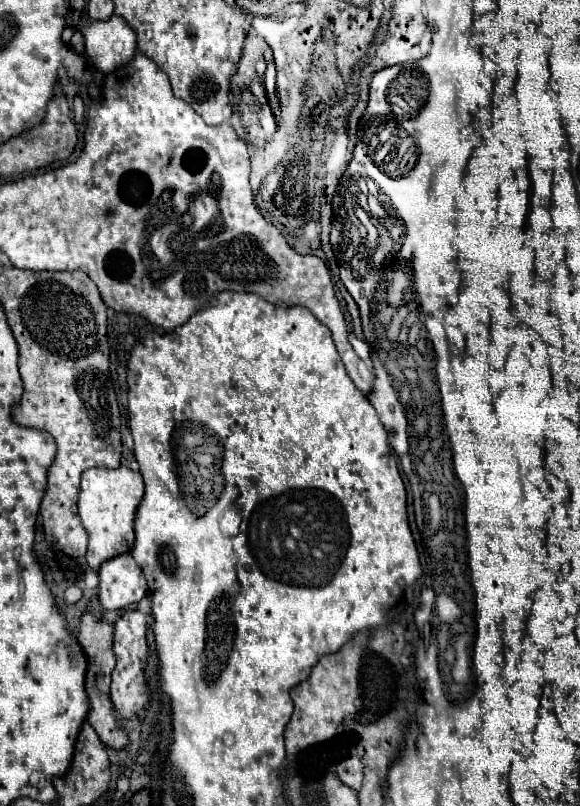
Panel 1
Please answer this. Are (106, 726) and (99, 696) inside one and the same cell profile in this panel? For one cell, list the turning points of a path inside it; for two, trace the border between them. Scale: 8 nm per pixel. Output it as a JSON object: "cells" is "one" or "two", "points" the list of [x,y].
{"cells":"one","points":[[99,711]]}

